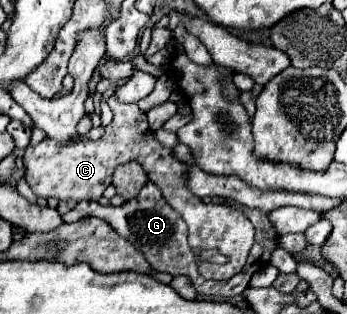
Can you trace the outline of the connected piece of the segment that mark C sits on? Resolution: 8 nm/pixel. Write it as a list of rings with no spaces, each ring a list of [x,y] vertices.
[[[110,95],[108,97],[108,105],[110,105],[110,109],[114,113],[114,119],[112,119],[110,125],[104,127],[104,135],[98,141],[76,141],[76,143],[70,143],[70,145],[62,145],[58,141],[50,141],[46,137],[38,145],[30,145],[26,149],[24,167],[26,167],[26,181],[30,181],[30,189],[38,197],[56,197],[56,199],[74,199],[74,201],[98,201],[102,197],[104,189],[112,183],[112,175],[114,175],[116,167],[124,165],[128,161],[136,161],[136,163],[140,163],[144,167],[148,179],[162,189],[164,201],[168,205],[172,205],[184,217],[184,221],[188,225],[188,245],[194,251],[194,255],[198,255],[204,249],[216,249],[218,253],[222,253],[228,259],[224,265],[198,261],[198,273],[204,279],[214,279],[214,281],[222,281],[222,279],[234,277],[244,267],[248,251],[250,251],[250,247],[254,243],[254,225],[250,223],[250,219],[246,219],[242,211],[230,207],[227,203],[204,203],[190,189],[186,189],[186,183],[188,183],[188,171],[186,171],[188,167],[186,167],[186,163],[176,159],[174,149],[166,149],[156,141],[154,131],[148,127],[146,113],[140,111],[140,107],[136,103],[126,105],[126,103],[120,103],[114,95]]]

